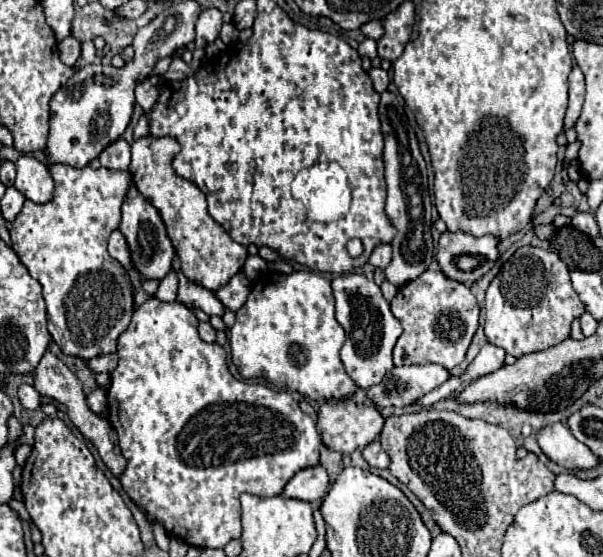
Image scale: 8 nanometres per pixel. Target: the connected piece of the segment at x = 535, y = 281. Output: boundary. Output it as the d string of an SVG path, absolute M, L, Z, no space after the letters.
M522 246L504 262L486 290L484 334L488 342L520 358L566 340L572 322L584 312L586 306L574 292L568 266L558 254L536 246Z

